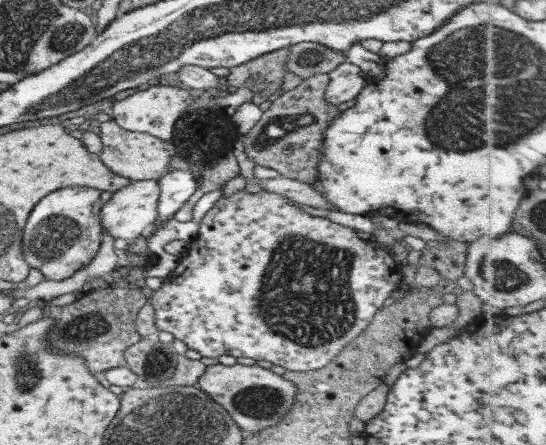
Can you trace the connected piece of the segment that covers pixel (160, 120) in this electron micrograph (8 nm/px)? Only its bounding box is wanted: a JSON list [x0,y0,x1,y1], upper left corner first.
[112,85,194,141]

